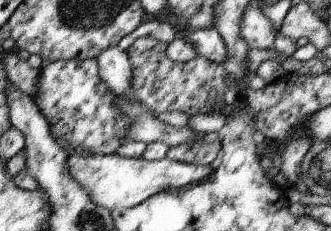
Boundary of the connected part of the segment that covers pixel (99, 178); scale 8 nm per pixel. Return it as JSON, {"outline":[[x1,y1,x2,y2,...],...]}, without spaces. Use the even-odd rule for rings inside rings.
{"outline":[[68,155,66,159,68,175,88,193,90,201,96,207,104,207,108,211,128,211,148,197,162,193,162,191,178,191,186,189,190,183,198,183,210,175,212,167,196,167,186,163,176,163,170,159,160,161,144,161,114,155]]}

